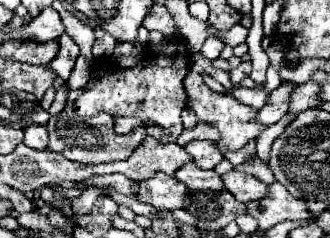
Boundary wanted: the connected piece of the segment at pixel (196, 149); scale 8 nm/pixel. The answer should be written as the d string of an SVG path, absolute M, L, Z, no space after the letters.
M194 140L194 142L186 144L184 148L186 148L188 154L192 154L196 166L200 166L200 168L204 168L204 170L214 168L214 166L216 166L218 162L222 162L222 158L224 158L222 152L218 152L216 144L214 144L214 142L208 142L208 140L206 140L206 142Z

